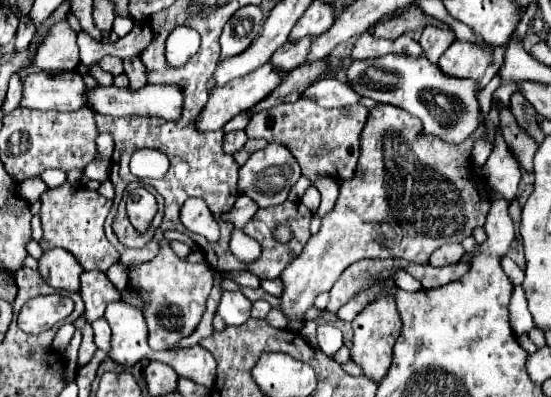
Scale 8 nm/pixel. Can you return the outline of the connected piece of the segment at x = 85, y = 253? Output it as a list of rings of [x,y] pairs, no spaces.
[[[65,182],[59,188],[47,190],[40,202],[45,203],[40,211],[45,234],[39,244],[43,250],[49,250],[49,248],[69,250],[77,258],[77,262],[83,266],[83,270],[105,272],[111,264],[119,262],[119,252],[109,244],[103,232],[103,222],[111,208],[111,200],[101,196],[97,190],[85,190],[83,186]]]

